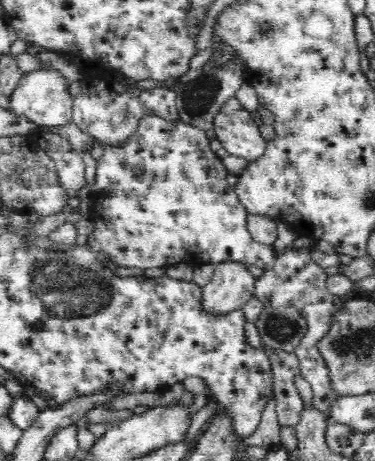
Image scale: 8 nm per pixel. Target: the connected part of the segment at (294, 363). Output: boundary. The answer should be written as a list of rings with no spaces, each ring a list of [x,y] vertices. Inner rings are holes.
[[[267,349],[266,353],[272,364],[274,379],[274,400],[281,427],[293,426],[297,428],[305,404],[299,390],[295,387],[295,377],[301,374],[301,363],[295,352],[283,349]]]

